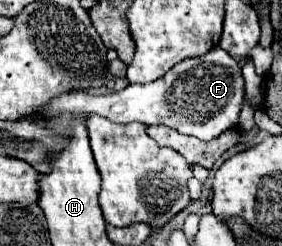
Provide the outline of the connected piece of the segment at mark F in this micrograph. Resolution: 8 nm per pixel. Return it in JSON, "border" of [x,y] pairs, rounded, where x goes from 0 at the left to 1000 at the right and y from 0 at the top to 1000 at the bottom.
{"border":[[[762,191],[755,207],[713,232],[677,232],[628,256],[557,329],[514,346],[450,346],[422,378],[387,378],[358,394],[323,394],[309,370],[223,378],[216,394],[188,402],[117,484],[160,492],[160,484],[195,484],[223,459],[266,459],[266,467],[344,459],[408,500],[493,492],[514,508],[592,508],[592,516],[621,516],[635,541],[691,549],[713,573],[748,573],[791,533],[840,508],[862,402],[869,402],[869,329],[848,256],[805,207]]]}

